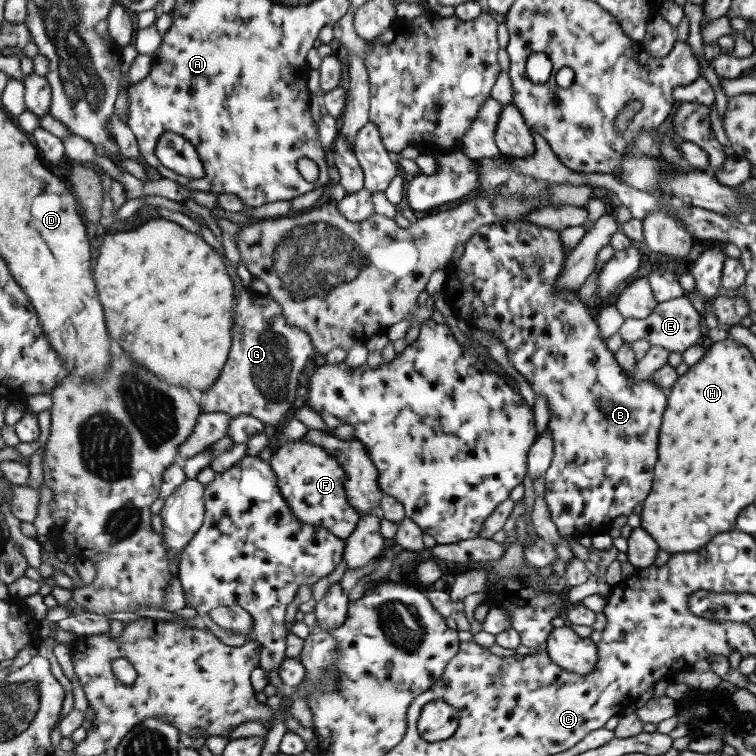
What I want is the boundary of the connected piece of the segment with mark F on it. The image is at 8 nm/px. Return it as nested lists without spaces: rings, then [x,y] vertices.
[[[300,438],[289,440],[285,446],[279,447],[276,453],[271,456],[271,465],[276,472],[281,492],[288,499],[293,512],[303,521],[315,526],[322,526],[329,529],[331,533],[339,538],[347,540],[355,532],[363,514],[359,514],[356,507],[348,498],[347,482],[348,473],[343,463],[334,456],[325,452],[325,448],[311,444],[309,439]]]

